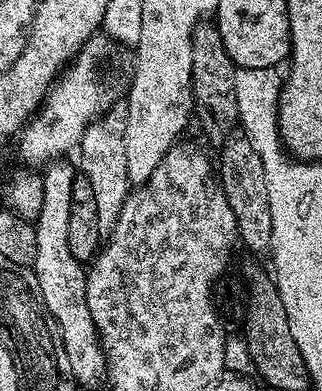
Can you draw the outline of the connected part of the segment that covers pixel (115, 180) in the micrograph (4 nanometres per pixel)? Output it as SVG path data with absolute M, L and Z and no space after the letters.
M112 106L102 116L94 119L84 130L77 147L78 171L93 185L93 195L97 201L97 226L100 233L110 234L121 212L121 206L133 185L125 163L125 118L127 109Z

